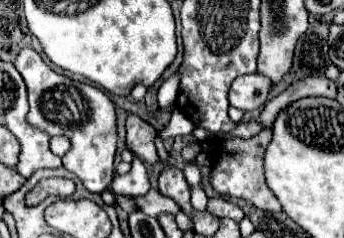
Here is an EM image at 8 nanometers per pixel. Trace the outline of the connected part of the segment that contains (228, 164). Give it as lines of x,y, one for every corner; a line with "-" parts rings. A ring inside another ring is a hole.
261,128
261,132
249,140
243,138
225,138
225,140
217,140
217,156
213,160
211,166
211,174
209,174
209,184
213,186
215,192
219,192
221,196
231,196
231,198
241,198
251,202
255,208
265,210
265,212
279,212
281,206
277,202
277,198
269,192
265,178
263,178
263,152
267,148
271,140
271,130
269,128

